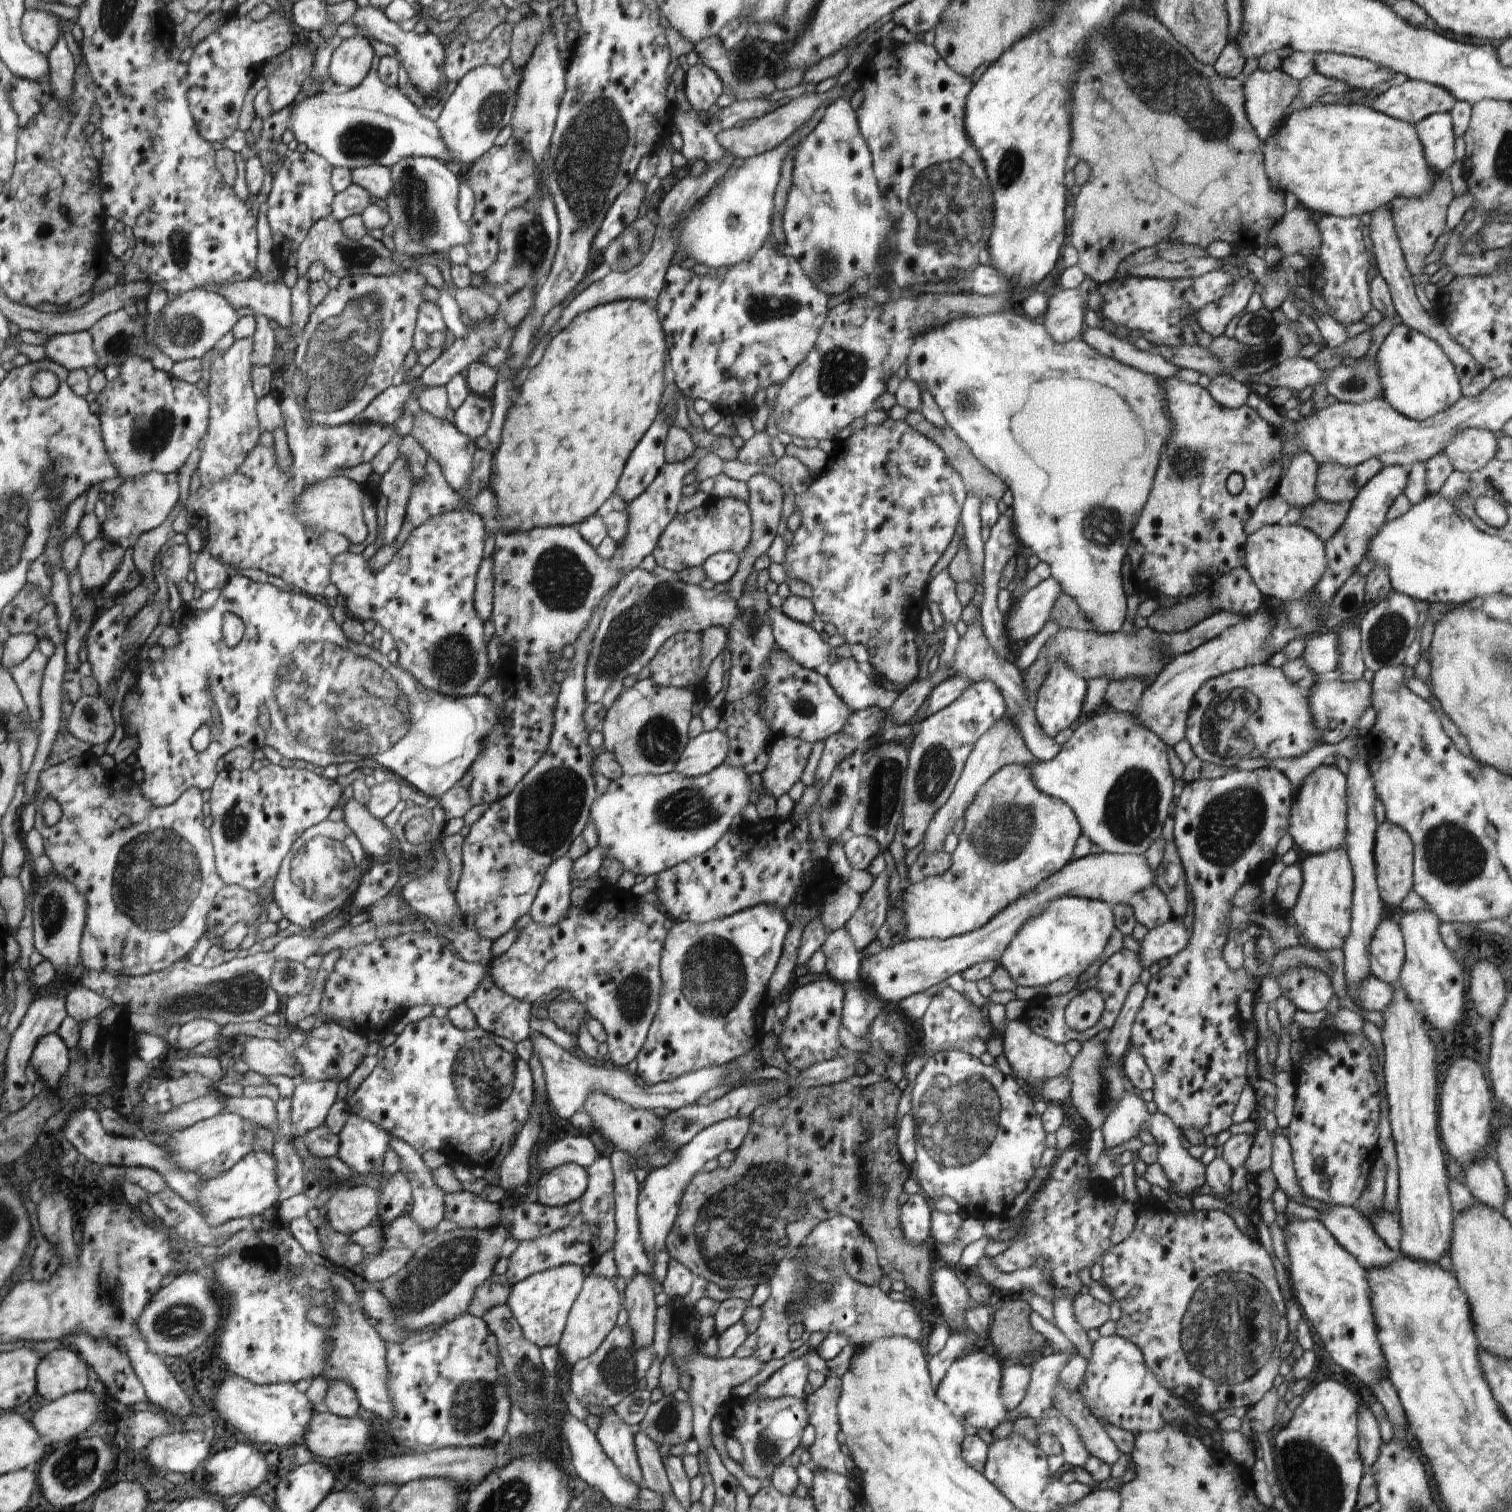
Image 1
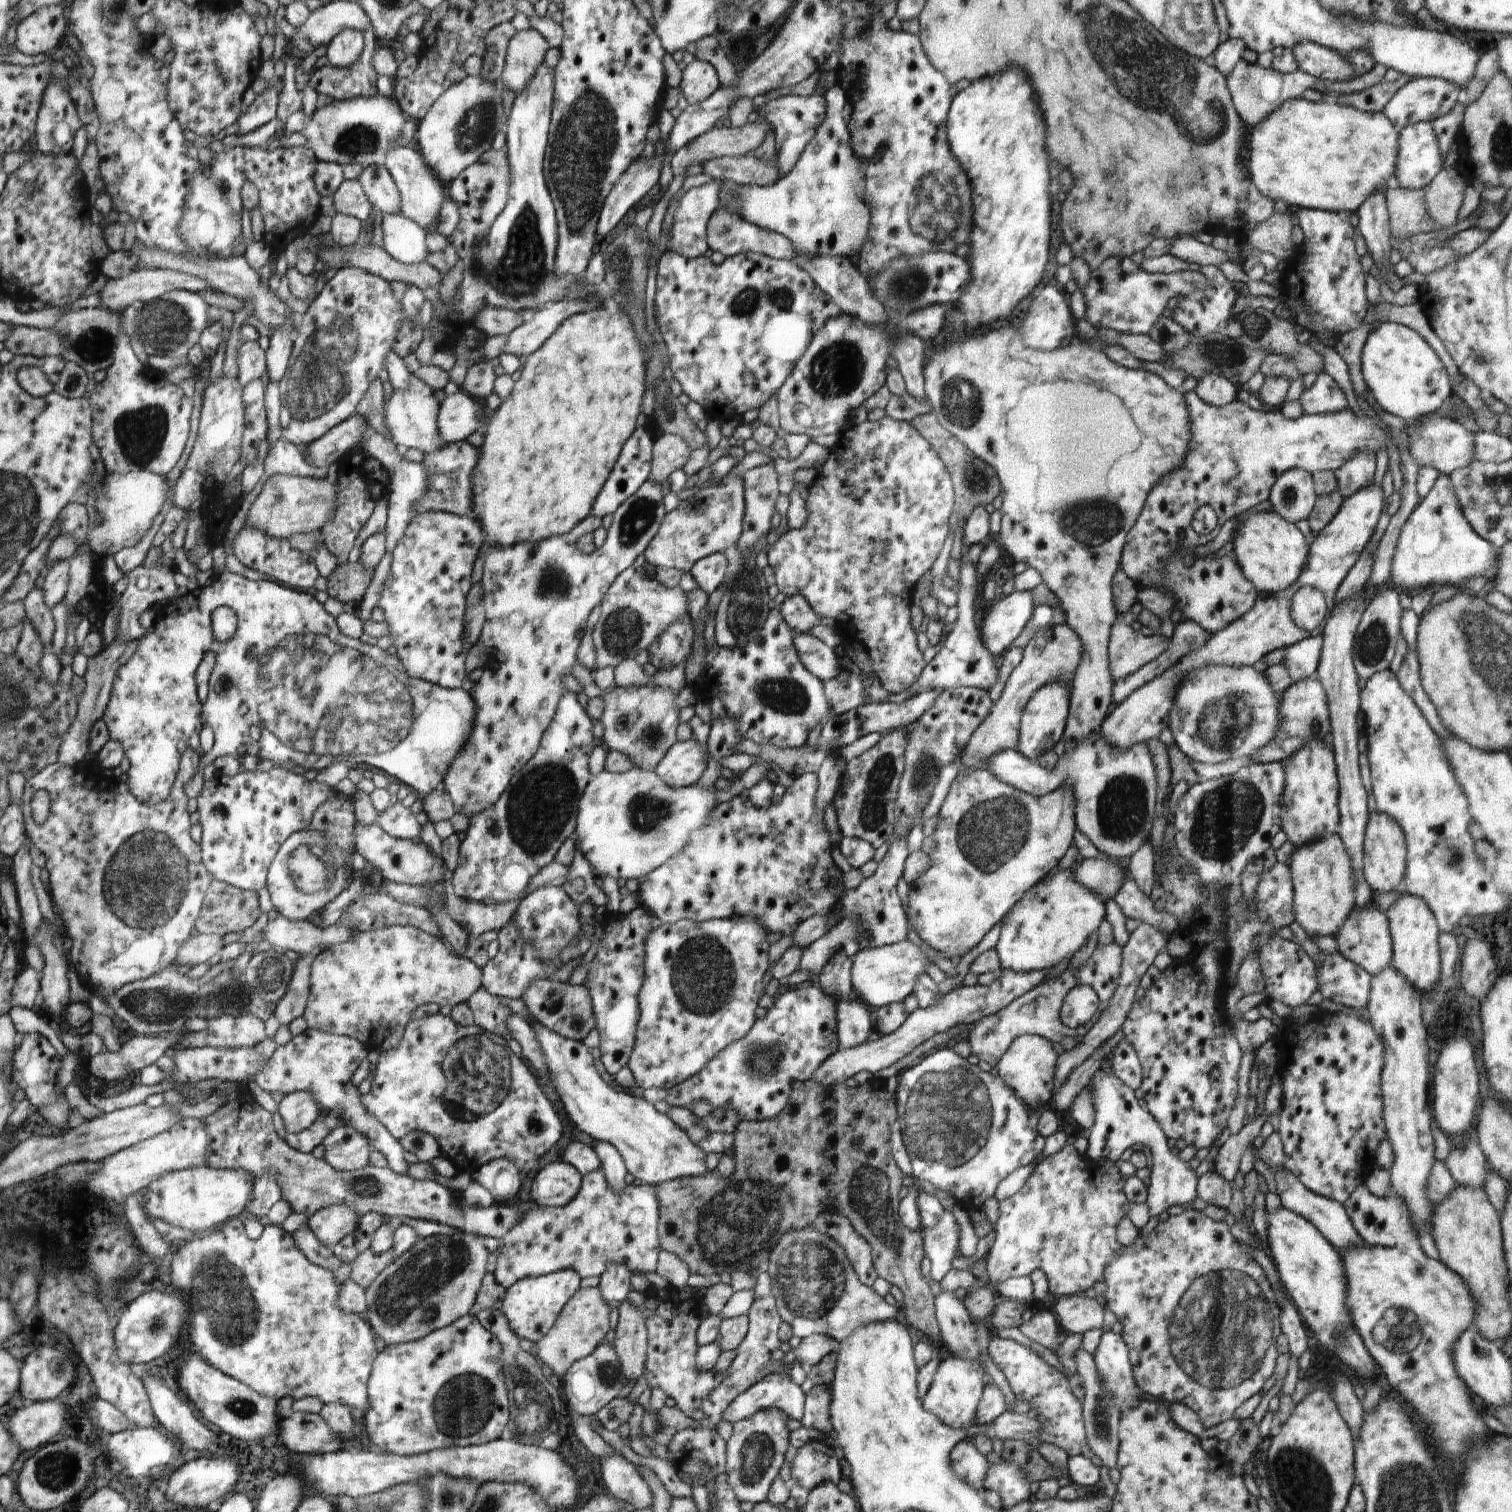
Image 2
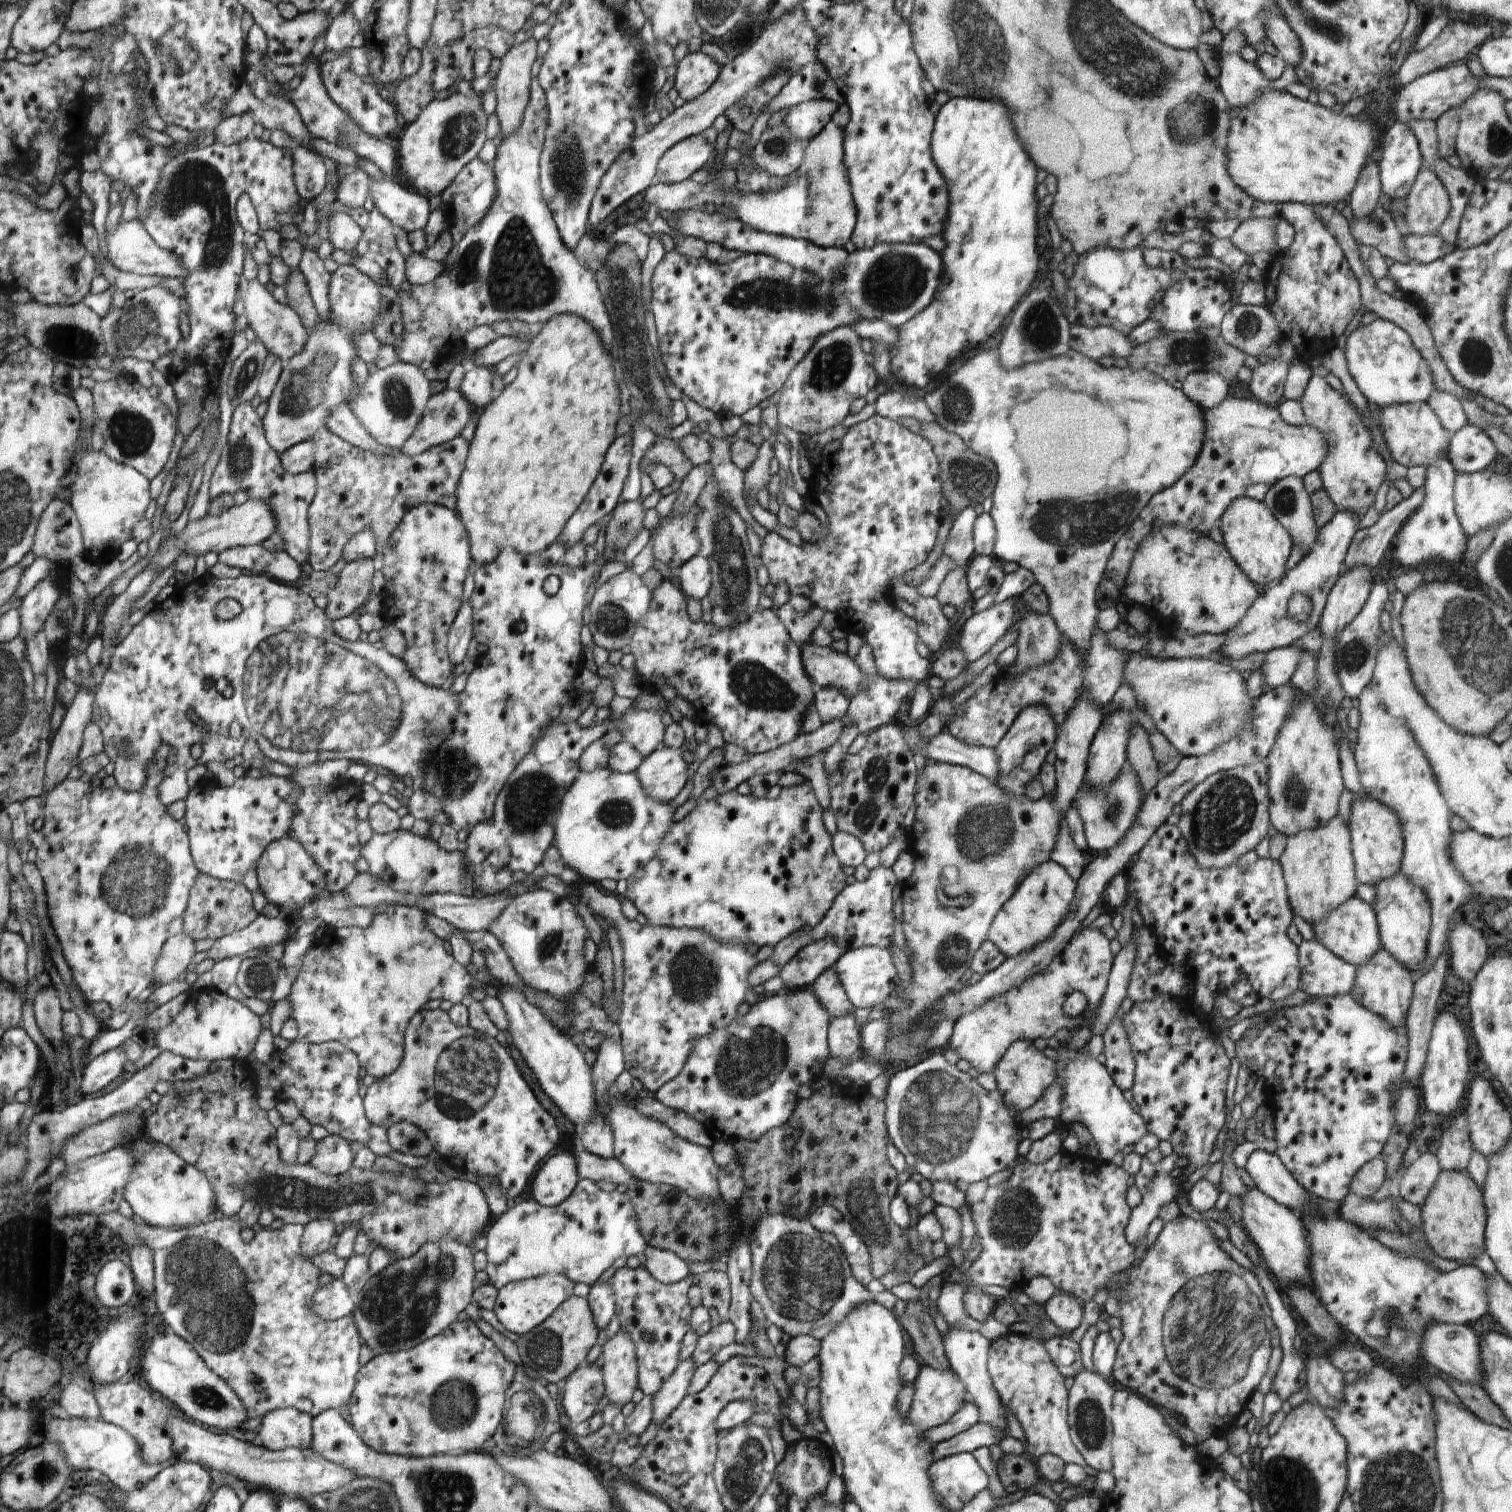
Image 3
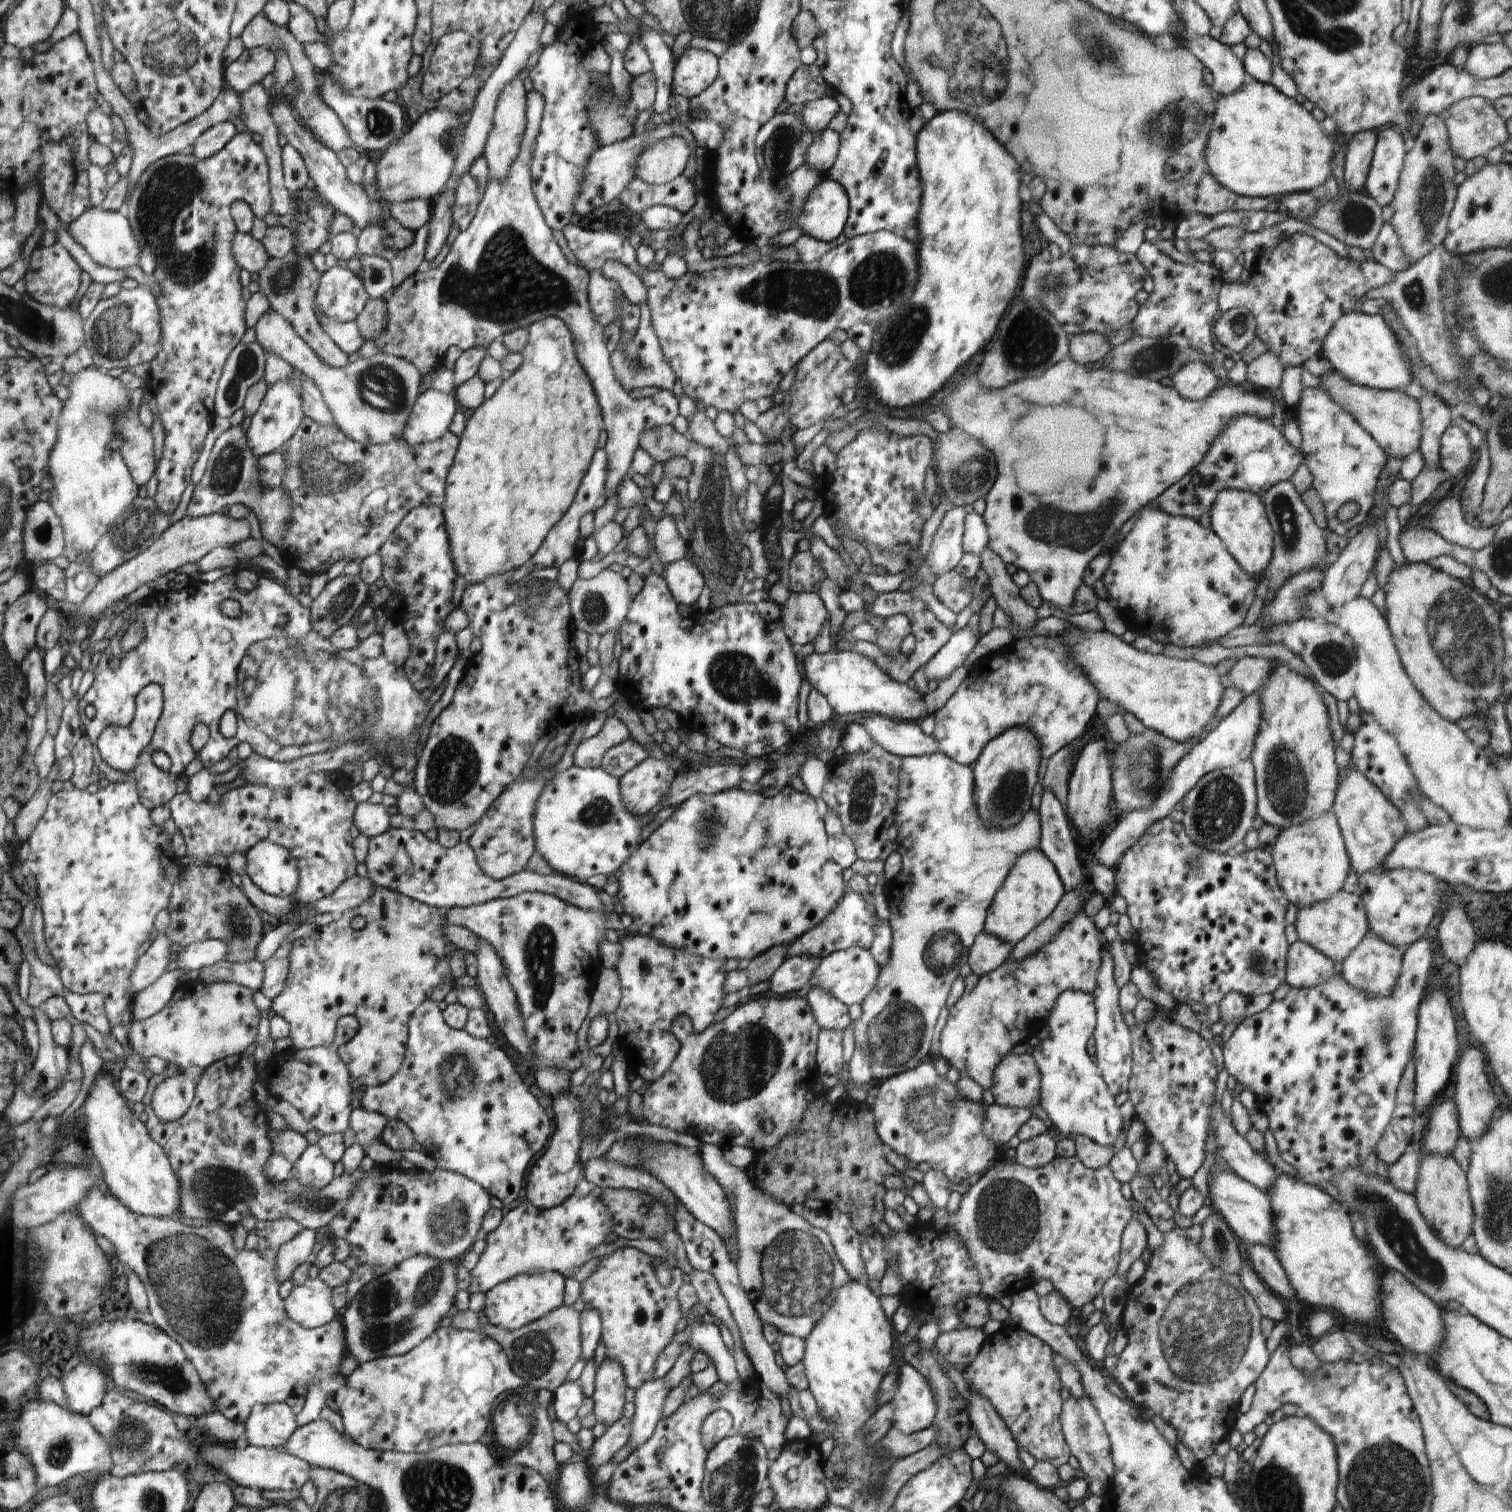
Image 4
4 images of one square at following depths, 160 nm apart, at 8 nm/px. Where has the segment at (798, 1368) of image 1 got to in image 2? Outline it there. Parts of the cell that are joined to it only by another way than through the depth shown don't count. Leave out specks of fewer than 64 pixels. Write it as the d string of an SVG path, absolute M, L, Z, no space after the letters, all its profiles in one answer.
M788 1371L773 1373L736 1396L722 1416L734 1425L756 1415L756 1412L778 1408L788 1414L790 1419L801 1422L806 1410L805 1399L806 1394L801 1386L792 1381Z

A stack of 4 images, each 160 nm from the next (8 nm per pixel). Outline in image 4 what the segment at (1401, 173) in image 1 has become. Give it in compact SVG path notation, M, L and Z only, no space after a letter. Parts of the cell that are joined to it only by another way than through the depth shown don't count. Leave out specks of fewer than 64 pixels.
M1247 77L1242 88L1236 92L1217 96L1204 160L1208 162L1210 174L1224 188L1240 196L1273 200L1276 196L1288 196L1294 192L1312 193L1322 189L1333 174L1331 163L1338 148L1331 134L1324 132L1320 122L1313 117L1312 112L1299 104L1299 100L1284 96L1271 84Z

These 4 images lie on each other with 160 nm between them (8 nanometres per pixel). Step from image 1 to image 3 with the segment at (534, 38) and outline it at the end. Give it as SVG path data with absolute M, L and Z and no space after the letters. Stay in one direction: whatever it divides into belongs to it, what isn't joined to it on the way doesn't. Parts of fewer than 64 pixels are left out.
M533 37L520 45L515 45L501 59L502 67L496 77L493 90L498 98L496 104L496 118L500 121L500 134L494 140L497 144L502 143L507 137L516 133L523 122L523 115L529 102L529 87L532 83L532 66L537 60L537 42Z

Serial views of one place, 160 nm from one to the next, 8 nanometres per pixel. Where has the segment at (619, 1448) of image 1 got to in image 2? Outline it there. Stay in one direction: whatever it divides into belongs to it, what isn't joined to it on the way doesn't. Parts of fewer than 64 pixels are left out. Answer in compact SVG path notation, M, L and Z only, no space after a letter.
M615 1451L608 1456L602 1456L600 1461L604 1484L613 1498L628 1502L633 1510L652 1507L650 1488L644 1482L637 1466L622 1454L616 1456Z

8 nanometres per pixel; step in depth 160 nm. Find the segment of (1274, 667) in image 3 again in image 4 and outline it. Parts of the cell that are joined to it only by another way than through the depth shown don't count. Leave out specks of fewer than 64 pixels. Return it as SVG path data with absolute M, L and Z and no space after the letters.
M1244 657L1235 660L1235 666L1228 672L1232 685L1242 694L1249 696L1262 688L1272 672L1272 661L1268 658Z

